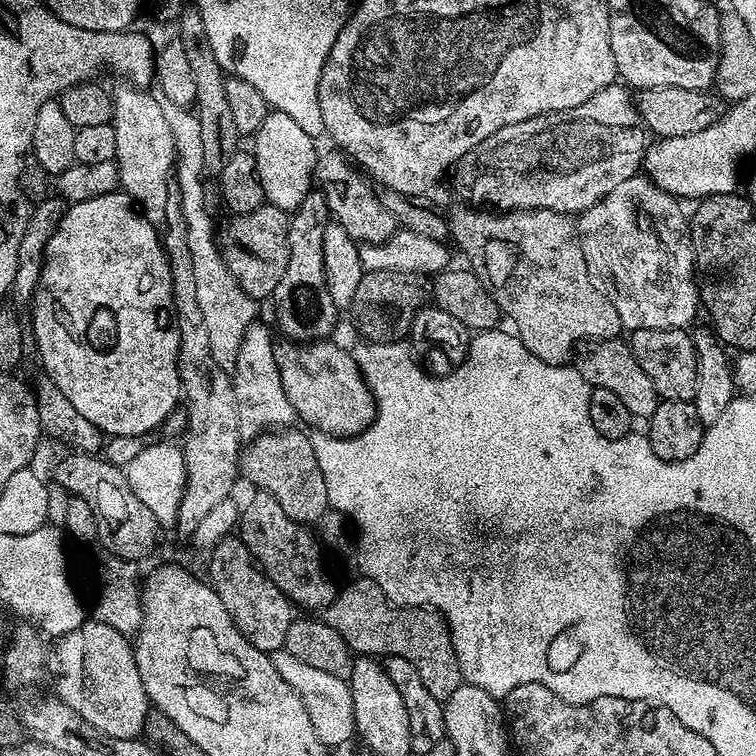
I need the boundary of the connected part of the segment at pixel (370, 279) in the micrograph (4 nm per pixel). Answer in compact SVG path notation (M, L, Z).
M378 270L377 272L365 272L364 277L358 282L358 290L354 294L352 299L352 307L350 309L350 315L352 315L352 320L356 323L356 328L358 331L364 335L363 339L365 341L374 344L394 344L403 341L403 336L407 334L411 328L414 328L416 324L416 313L420 311L422 305L425 303L424 300L424 288L420 285L421 277L414 272L395 272L394 270Z

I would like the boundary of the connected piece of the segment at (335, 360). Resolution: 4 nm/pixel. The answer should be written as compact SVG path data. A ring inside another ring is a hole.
M287 338L281 339L279 343L275 345L276 364L278 368L278 374L281 376L282 390L285 391L286 397L290 400L290 405L296 412L297 417L301 421L303 419L312 428L317 428L317 433L325 436L358 436L360 433L365 432L368 427L371 426L373 420L376 418L376 400L372 397L372 392L368 389L368 383L365 382L363 374L360 373L360 367L356 365L355 355L351 351L347 352L344 348L339 348L336 344L328 344L327 339L317 340L315 342L293 342Z

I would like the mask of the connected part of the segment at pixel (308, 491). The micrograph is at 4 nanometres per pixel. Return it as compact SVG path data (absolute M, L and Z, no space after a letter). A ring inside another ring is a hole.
M280 430L275 434L264 434L251 441L248 448L239 453L238 472L253 485L253 489L268 492L299 524L312 526L324 519L329 511L328 491L324 476L320 473L310 440L297 430Z

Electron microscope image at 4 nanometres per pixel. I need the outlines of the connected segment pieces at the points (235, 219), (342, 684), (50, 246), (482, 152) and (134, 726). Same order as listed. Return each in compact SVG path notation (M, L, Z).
M265 202L254 211L241 212L233 215L231 219L232 221L225 226L224 233L221 236L219 233L218 236L220 257L246 296L253 301L260 302L263 296L264 299L271 297L272 291L278 286L282 273L286 270L289 213L282 211L278 206Z
M283 648L271 653L270 657L282 680L302 699L310 722L313 723L314 730L325 747L334 748L346 743L350 738L353 739L355 735L353 704L349 683L343 677L324 673L314 666L307 665L306 662L300 662Z
M115 190L100 197L78 201L67 205L64 216L56 224L48 244L43 249L42 263L39 265L40 277L34 280L34 291L30 297L32 303L32 325L30 331L34 337L34 348L40 351L40 360L44 363L43 371L52 379L54 386L66 394L70 406L90 418L94 426L105 437L120 435L147 437L156 427L163 425L175 411L175 404L181 395L180 378L176 375L176 359L180 349L180 331L176 329L176 317L172 311L172 275L164 248L160 244L157 229L151 228L138 213L133 201L123 191Z
M613 82L586 98L582 106L547 112L544 116L531 116L522 122L514 122L514 126L506 126L490 134L490 138L486 138L477 148L467 152L460 159L460 163L455 165L459 199L476 206L493 204L496 207L493 209L496 210L545 208L569 214L586 211L590 205L599 202L607 192L614 190L618 182L641 171L644 153L650 140L640 114L636 111L636 100L631 94L633 95L623 83Z
M100 618L85 619L73 632L66 633L56 643L56 690L55 695L62 703L70 706L70 710L82 717L89 726L97 726L103 735L118 739L139 737L145 729L146 719L150 711L148 695L142 686L137 672L136 653L129 639Z

